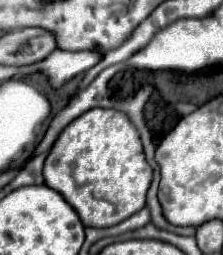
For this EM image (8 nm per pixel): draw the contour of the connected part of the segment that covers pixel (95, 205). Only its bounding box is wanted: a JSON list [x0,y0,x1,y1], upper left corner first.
[44,109,154,227]

